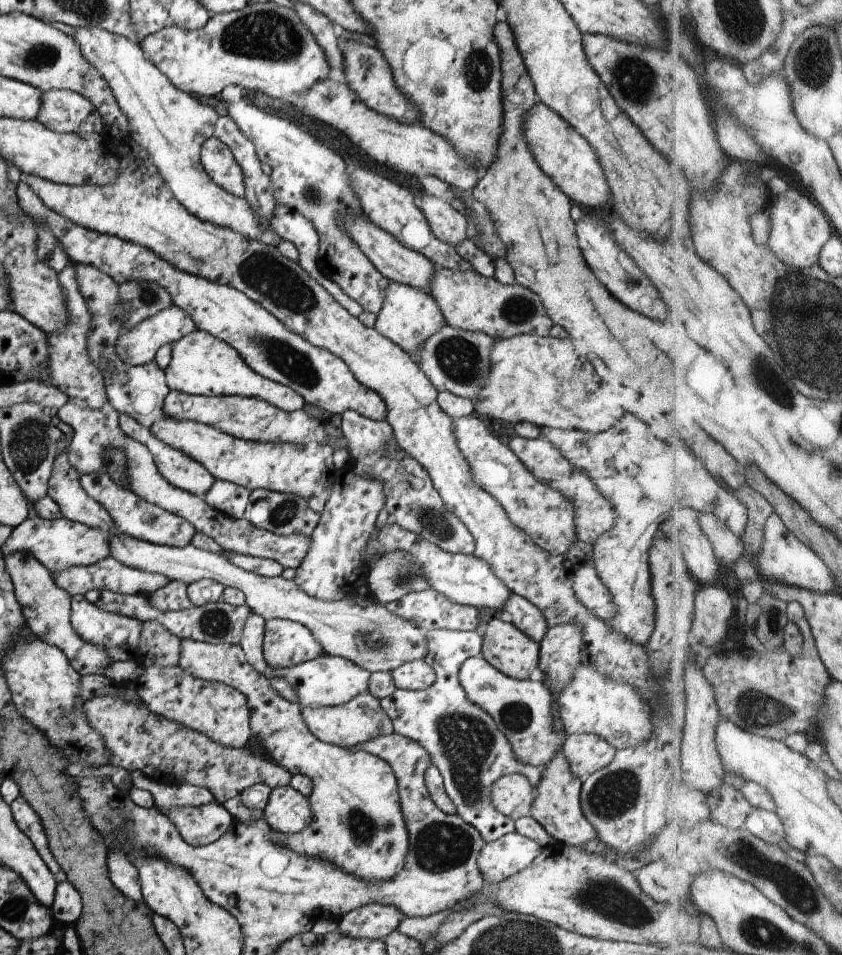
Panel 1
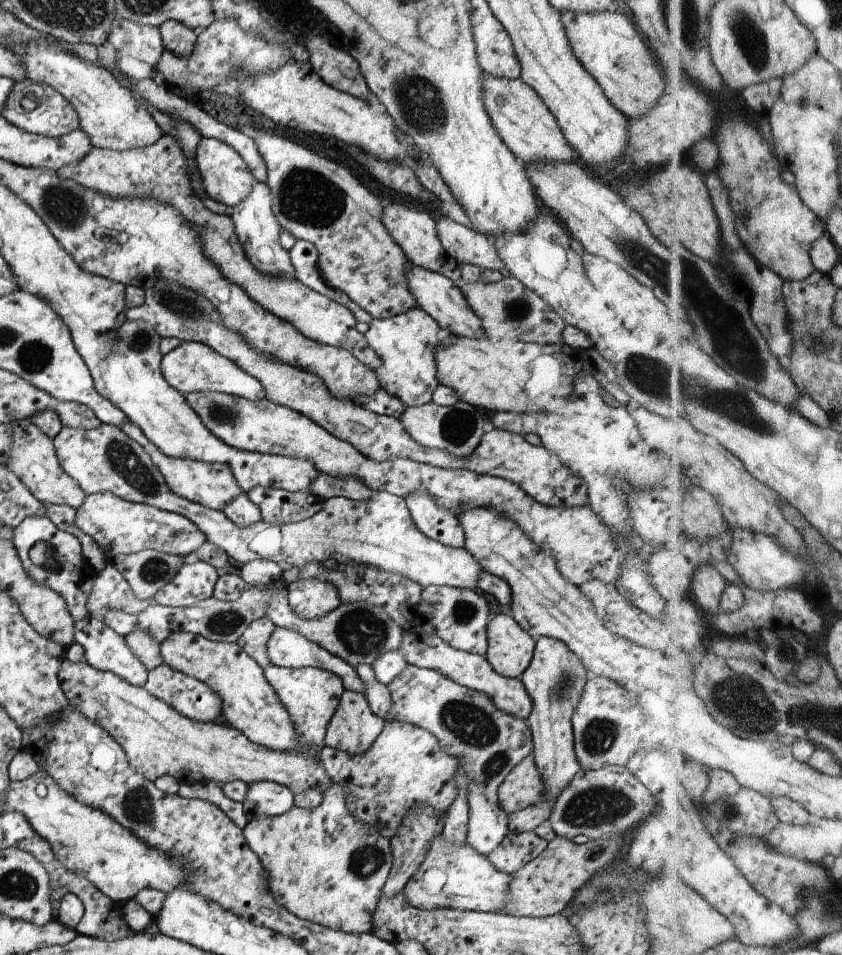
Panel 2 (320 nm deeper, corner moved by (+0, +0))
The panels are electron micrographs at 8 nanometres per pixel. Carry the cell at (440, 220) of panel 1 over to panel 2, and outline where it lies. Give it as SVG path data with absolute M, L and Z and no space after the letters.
M443 215L435 221L435 228L443 251L460 266L471 264L505 273L489 238L456 224L451 218Z

